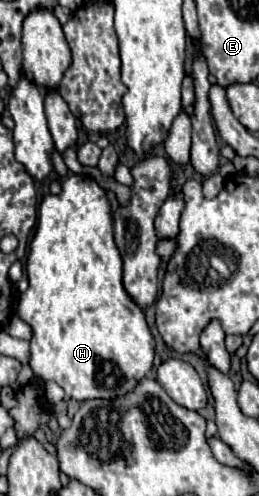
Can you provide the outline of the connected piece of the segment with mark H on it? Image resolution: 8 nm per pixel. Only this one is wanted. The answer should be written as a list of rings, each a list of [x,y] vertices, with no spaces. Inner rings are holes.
[[[68,176],[62,180],[62,194],[58,196],[46,196],[40,204],[40,216],[38,216],[38,230],[36,236],[30,244],[30,254],[28,254],[28,262],[26,262],[26,272],[28,272],[28,290],[20,296],[18,304],[16,304],[16,314],[32,326],[34,336],[30,340],[30,368],[34,370],[34,374],[42,376],[44,380],[52,380],[58,386],[64,388],[66,398],[70,400],[78,400],[78,402],[86,402],[86,400],[94,400],[94,398],[106,398],[112,400],[116,396],[126,396],[128,392],[132,392],[138,384],[138,380],[146,378],[146,374],[152,370],[152,362],[154,362],[154,338],[152,332],[146,324],[146,316],[144,310],[132,300],[132,296],[124,290],[122,284],[122,258],[120,252],[114,244],[114,234],[112,234],[112,218],[110,218],[110,204],[106,198],[106,192],[88,176]]]

